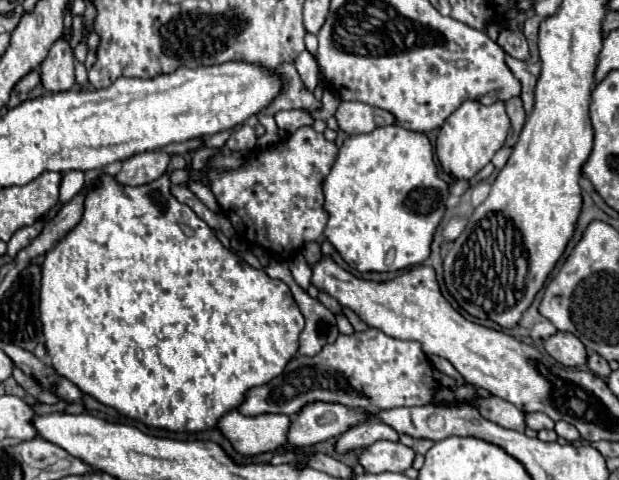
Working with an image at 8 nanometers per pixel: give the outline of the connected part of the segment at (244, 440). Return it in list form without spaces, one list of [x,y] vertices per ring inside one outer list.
[[[230,410],[218,420],[218,428],[238,454],[254,458],[264,452],[274,452],[288,442],[290,418],[286,414],[242,416],[238,410]]]

